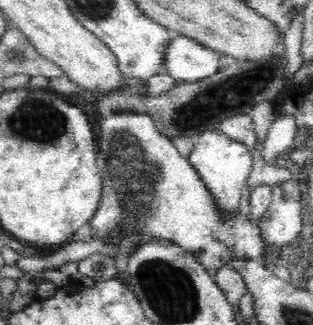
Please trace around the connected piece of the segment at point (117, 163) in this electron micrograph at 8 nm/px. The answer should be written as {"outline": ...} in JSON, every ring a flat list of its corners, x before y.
{"outline":[[112,114,100,120,100,134,97,143,97,163,102,171,103,189,101,201,94,213,94,218,88,222,92,238,87,241,66,241,54,250,46,250,32,256,22,256,16,261,16,266,26,272,40,272,57,269,66,262,80,262,90,254,98,253,114,257,116,254,133,254,140,246,152,238,173,242,182,250,188,252,213,277,220,270,234,261,262,261,270,254,268,242,264,239,263,230,255,220,250,220,240,210,224,210,216,202,214,194,196,171,196,167,184,158,169,138,162,136,156,130,154,121,145,114]]}

